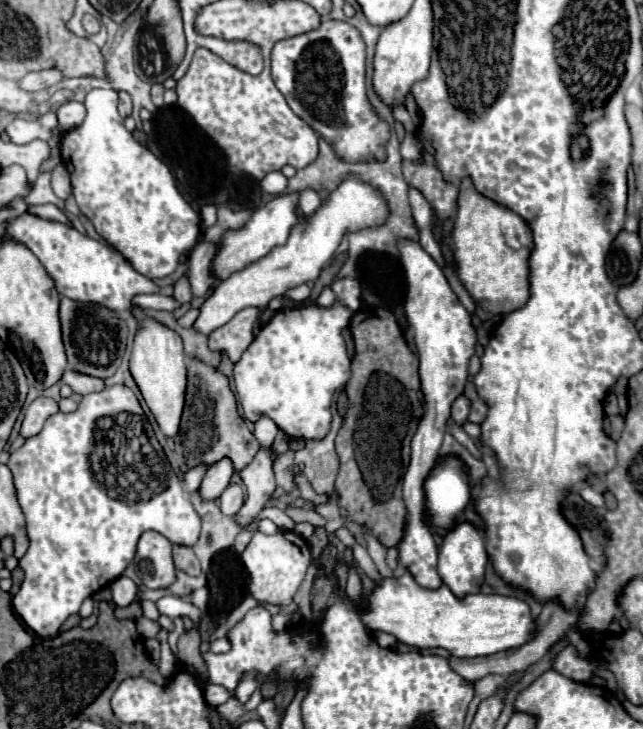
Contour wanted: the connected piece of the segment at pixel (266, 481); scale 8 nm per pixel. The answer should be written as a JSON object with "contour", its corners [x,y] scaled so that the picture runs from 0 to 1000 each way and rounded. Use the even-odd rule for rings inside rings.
{"contour":[[[404,616],[392,635],[370,646],[370,652],[386,671],[386,682],[376,698],[364,706],[364,715],[373,720],[373,726],[383,726],[386,720],[392,720],[392,715],[401,709],[401,704],[411,698],[411,693],[420,687],[420,679],[429,671],[420,619]]]}

